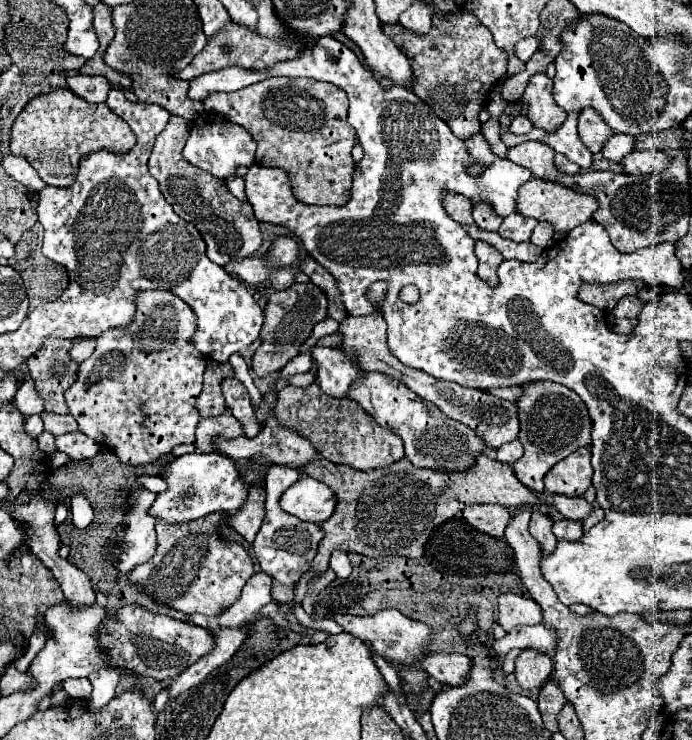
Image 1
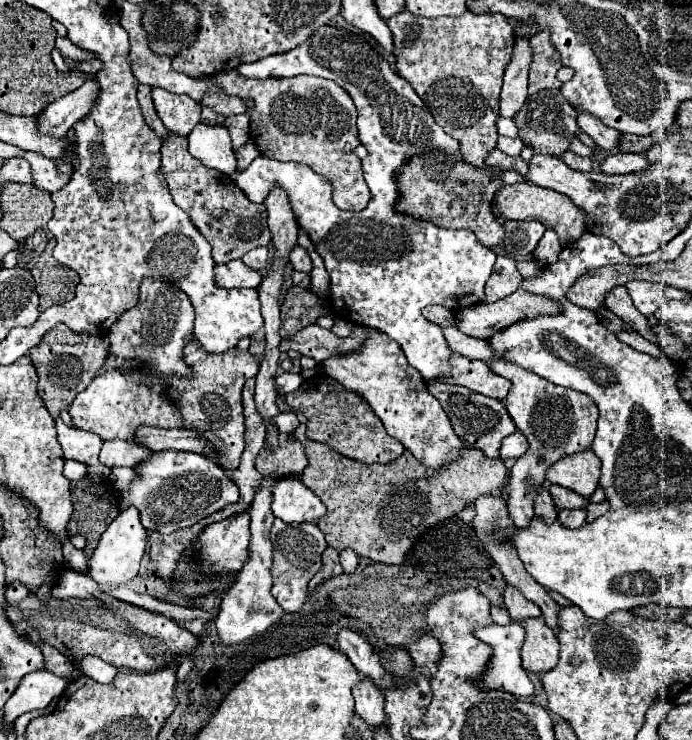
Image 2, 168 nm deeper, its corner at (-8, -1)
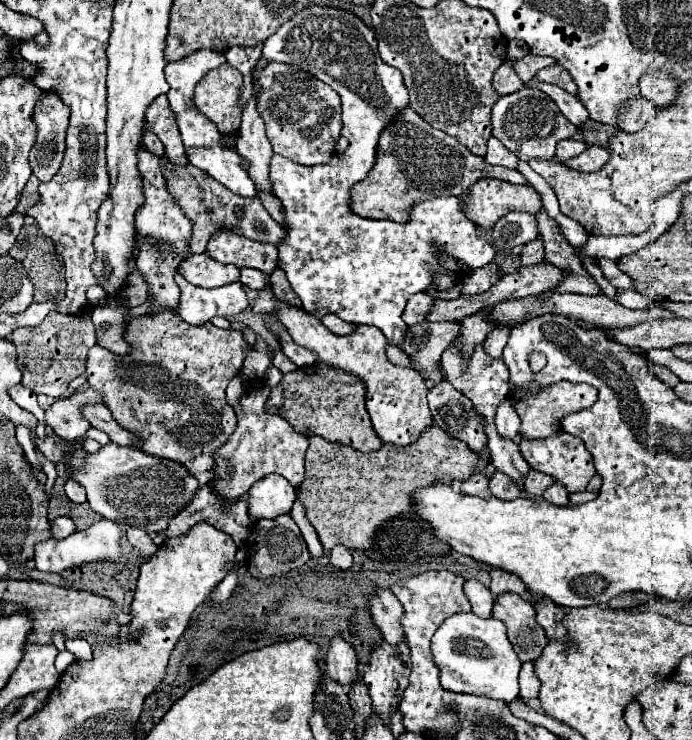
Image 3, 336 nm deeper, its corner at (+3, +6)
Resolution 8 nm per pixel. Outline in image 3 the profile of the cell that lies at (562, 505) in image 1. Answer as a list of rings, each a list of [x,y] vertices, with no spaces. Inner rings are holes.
[[[530,470],[528,472],[528,476],[524,478],[524,490],[528,492],[528,494],[532,494],[532,496],[542,496],[542,492],[548,488],[548,486],[552,486],[552,476],[548,476],[548,474],[540,474],[538,470]]]

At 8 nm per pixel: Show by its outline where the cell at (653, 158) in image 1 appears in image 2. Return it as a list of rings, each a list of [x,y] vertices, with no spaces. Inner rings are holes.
[[[613,153],[601,163],[601,171],[611,175],[645,171],[647,167],[649,167],[649,161],[645,159],[645,155],[637,155],[637,153]]]

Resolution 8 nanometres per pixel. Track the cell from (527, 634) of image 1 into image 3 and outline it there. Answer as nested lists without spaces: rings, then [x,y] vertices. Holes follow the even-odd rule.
[[[468,612],[468,614],[456,614],[450,616],[448,620],[444,620],[440,624],[440,628],[436,630],[436,634],[432,636],[432,644],[430,644],[432,656],[434,656],[434,664],[440,670],[440,686],[448,692],[456,692],[456,694],[472,694],[472,696],[486,696],[486,698],[494,698],[494,700],[502,700],[506,704],[510,704],[514,698],[518,698],[518,672],[522,662],[518,660],[510,640],[506,638],[506,628],[500,620],[496,618],[478,618],[476,614]]]

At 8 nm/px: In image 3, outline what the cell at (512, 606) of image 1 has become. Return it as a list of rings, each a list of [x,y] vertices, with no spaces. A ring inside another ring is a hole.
[[[492,568],[492,570],[490,570],[490,576],[492,576],[490,592],[492,592],[494,596],[500,596],[500,594],[504,594],[504,592],[512,592],[512,594],[518,594],[518,596],[528,596],[524,582],[522,582],[516,574],[504,572],[504,570],[500,570],[500,568]]]

